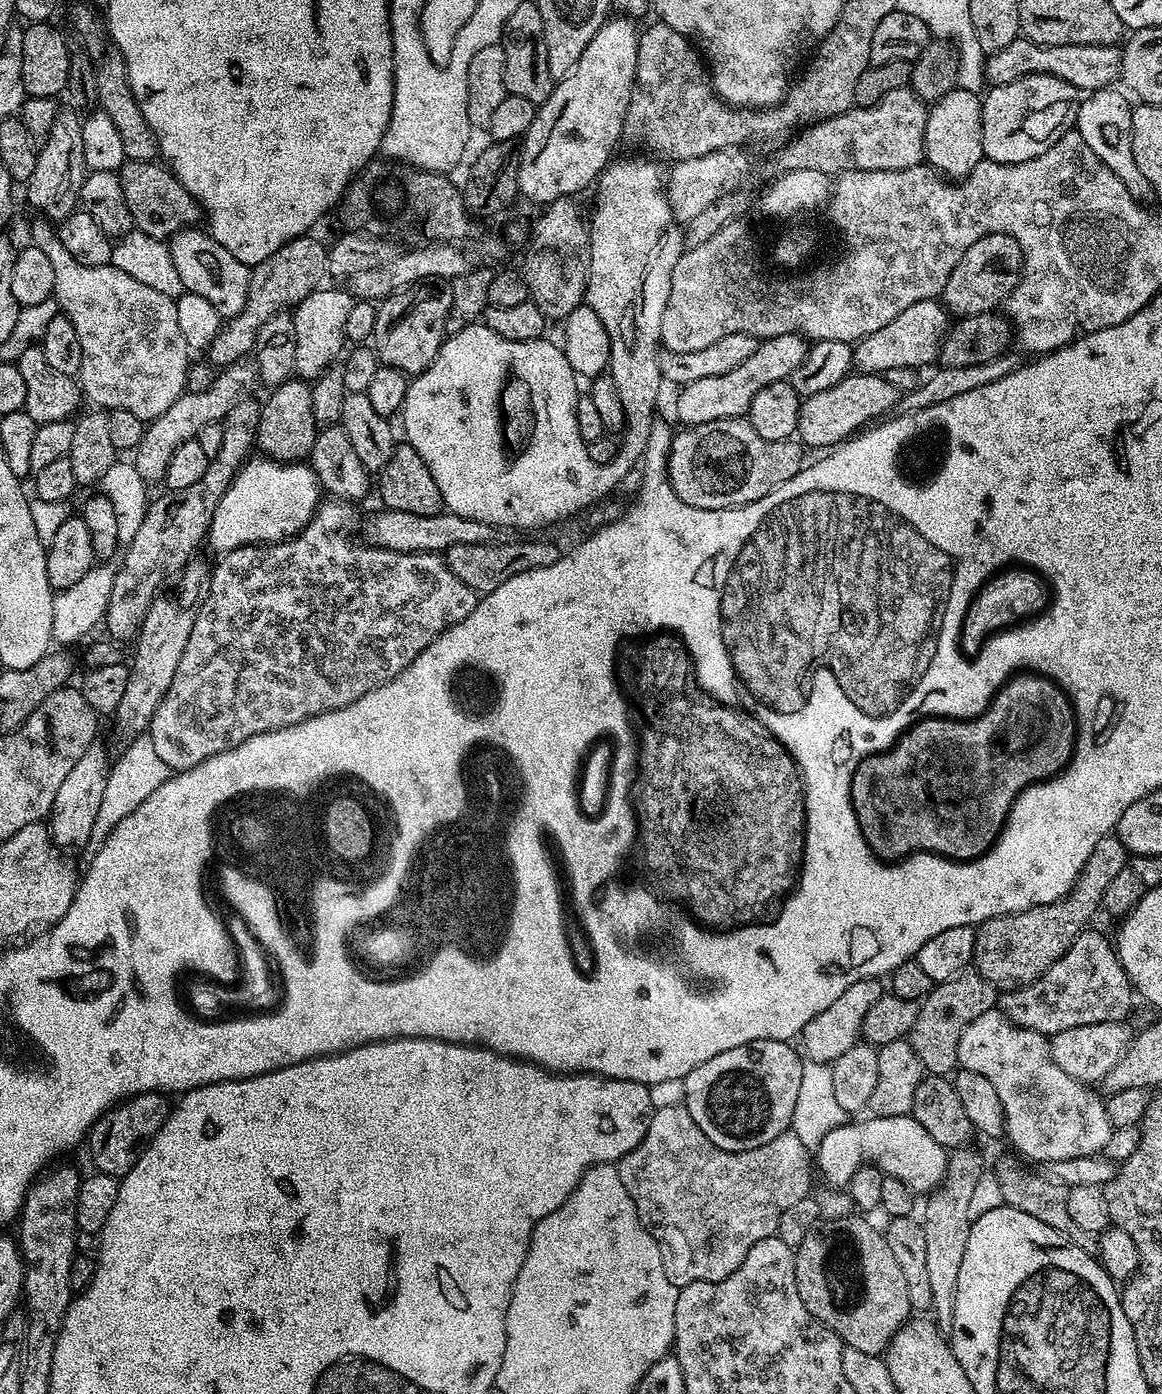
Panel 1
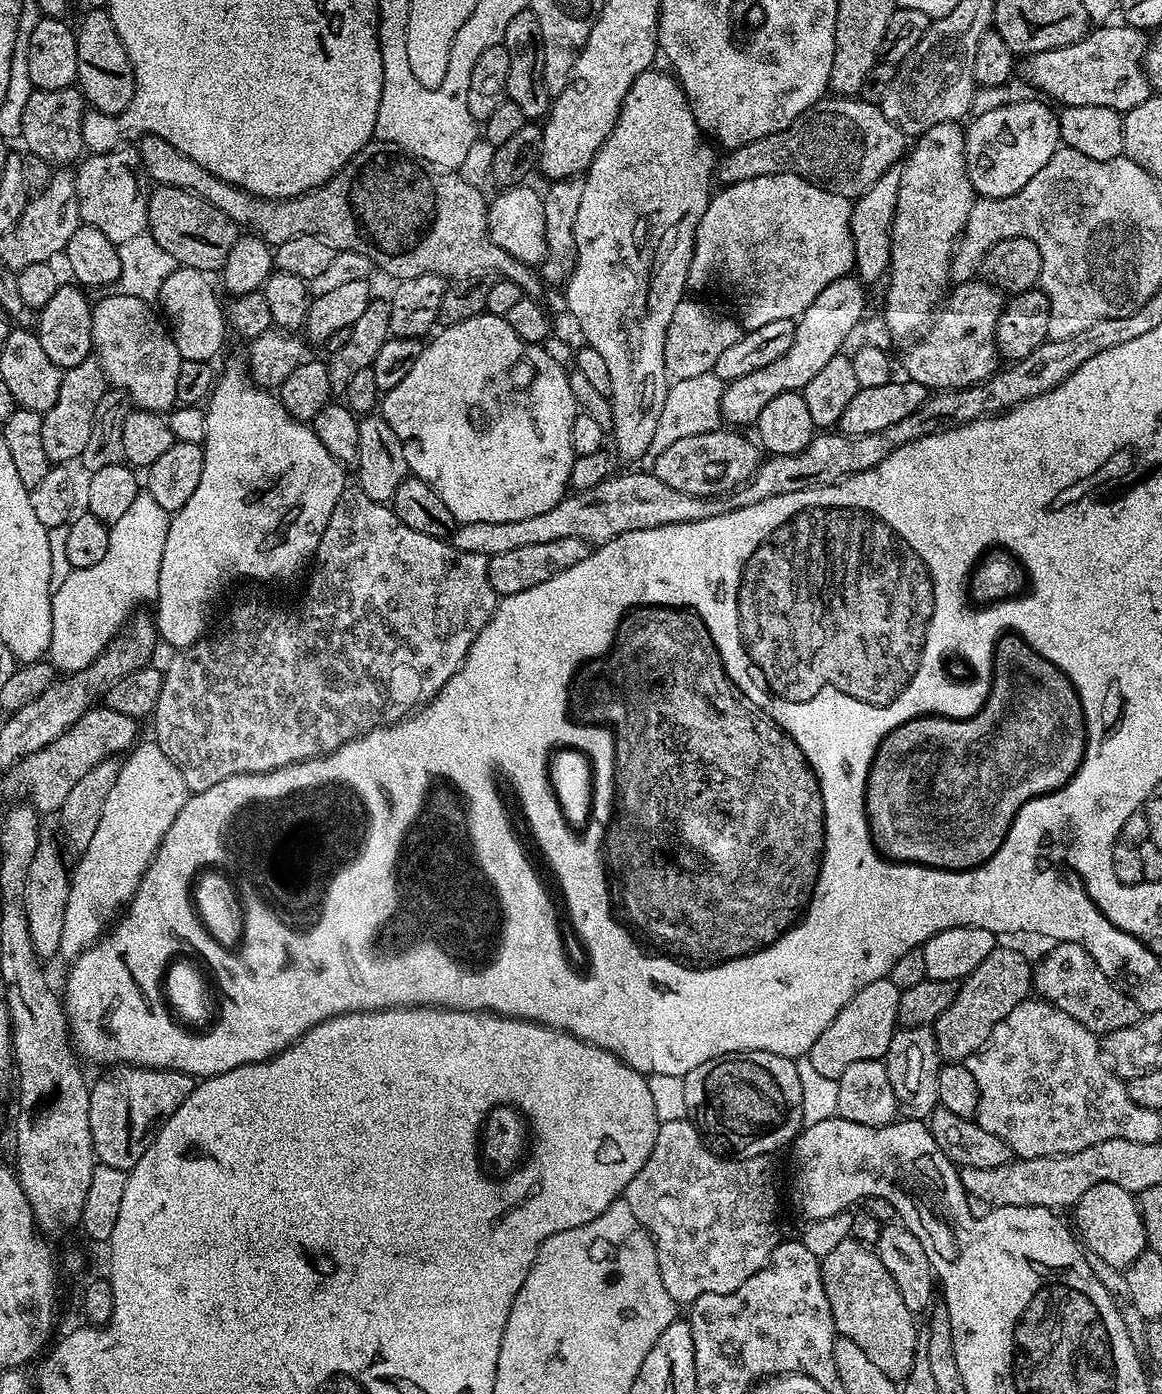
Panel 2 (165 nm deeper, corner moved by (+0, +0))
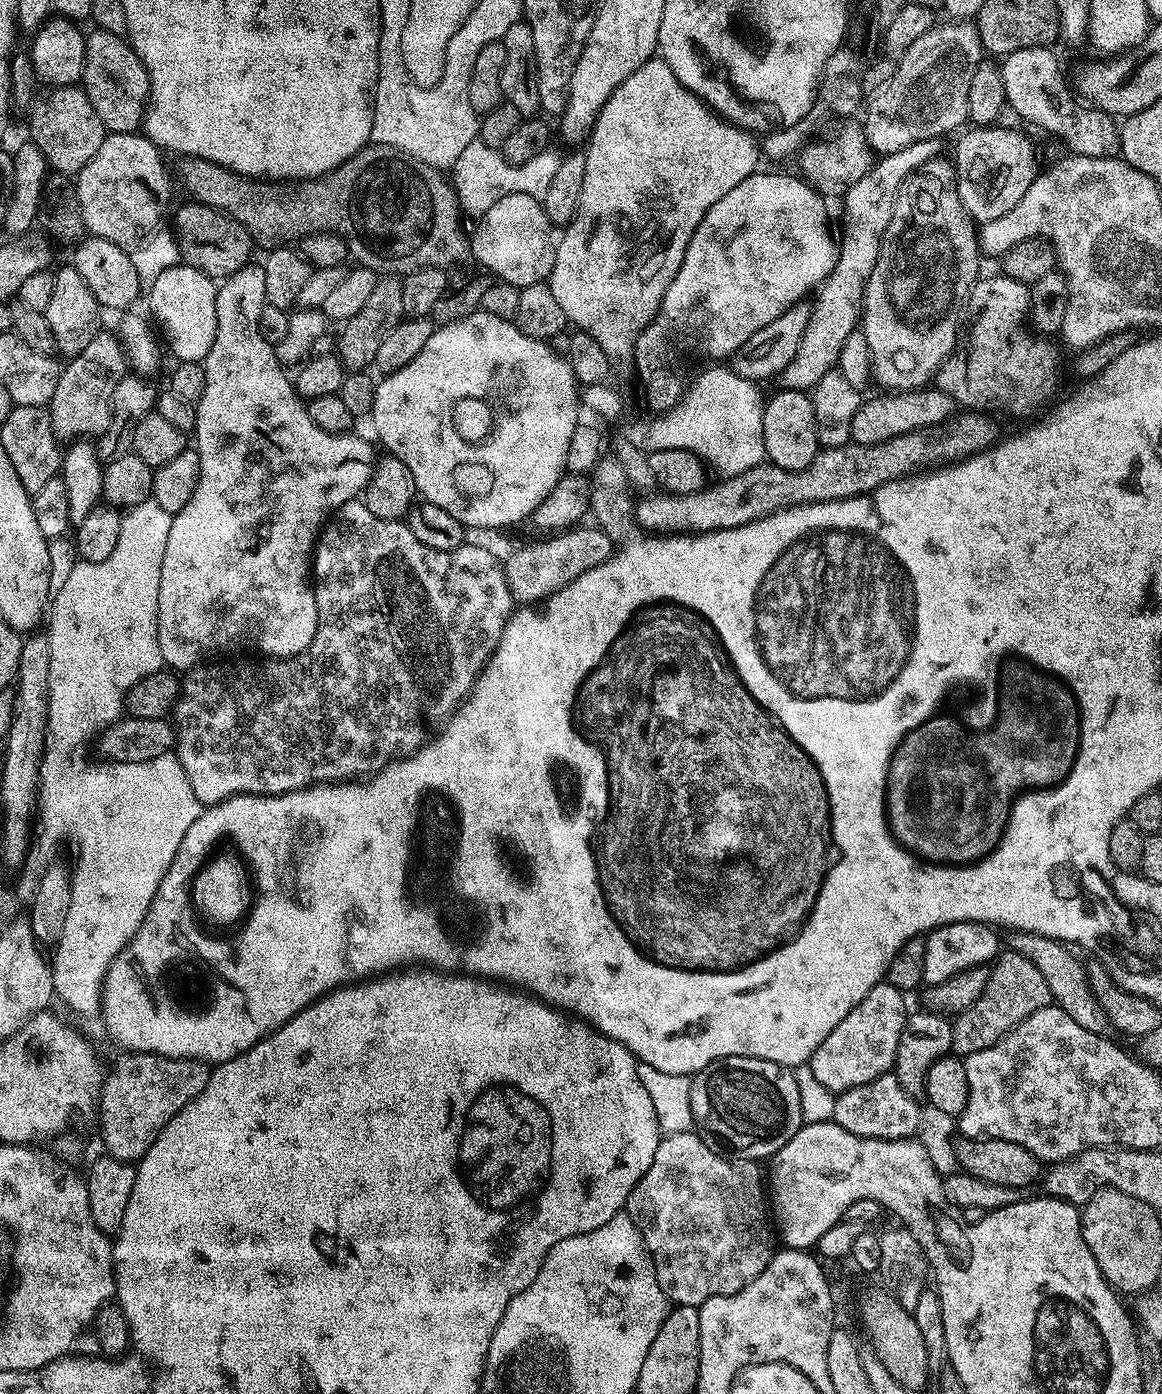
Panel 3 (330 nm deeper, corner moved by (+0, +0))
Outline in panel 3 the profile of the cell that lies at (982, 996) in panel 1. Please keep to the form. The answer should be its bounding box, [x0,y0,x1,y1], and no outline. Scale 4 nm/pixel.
[952,951,1052,1058]

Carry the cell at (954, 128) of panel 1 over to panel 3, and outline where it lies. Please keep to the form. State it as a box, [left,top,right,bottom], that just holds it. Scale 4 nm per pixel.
[862,159,982,394]

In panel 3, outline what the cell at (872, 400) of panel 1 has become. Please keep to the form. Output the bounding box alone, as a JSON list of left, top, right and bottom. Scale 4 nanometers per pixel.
[852,386,958,444]

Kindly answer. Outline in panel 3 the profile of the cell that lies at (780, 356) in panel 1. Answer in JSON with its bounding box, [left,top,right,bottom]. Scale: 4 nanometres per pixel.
[782,139,941,390]

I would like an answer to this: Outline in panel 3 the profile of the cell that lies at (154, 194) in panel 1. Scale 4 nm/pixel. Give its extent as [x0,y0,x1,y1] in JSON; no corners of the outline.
[174,202,254,278]

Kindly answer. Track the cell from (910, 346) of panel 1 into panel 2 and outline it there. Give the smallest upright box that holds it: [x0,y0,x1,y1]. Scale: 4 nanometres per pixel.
[903,279,1005,390]

